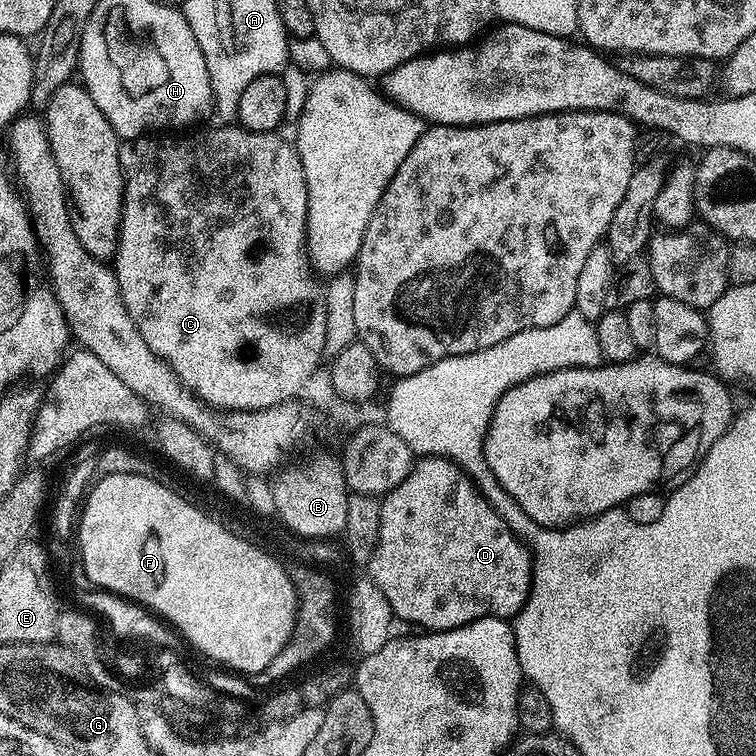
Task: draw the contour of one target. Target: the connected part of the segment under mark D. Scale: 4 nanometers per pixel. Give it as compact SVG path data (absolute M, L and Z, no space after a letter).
M441 456L419 457L413 463L412 473L393 492L389 492L380 500L380 509L382 510L382 530L378 534L378 546L374 550L371 562L366 566L366 572L376 583L378 590L382 590L386 602L390 602L393 617L397 621L405 620L408 624L417 624L420 627L417 629L420 630L449 632L451 628L461 628L487 616L514 618L528 601L528 595L532 589L532 553L528 545L506 527L504 519L489 506L488 499L476 487L476 481L469 478L454 461Z

